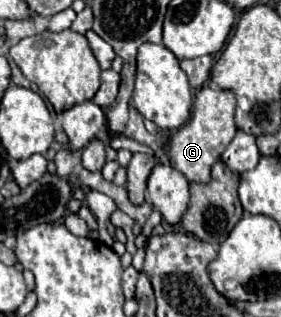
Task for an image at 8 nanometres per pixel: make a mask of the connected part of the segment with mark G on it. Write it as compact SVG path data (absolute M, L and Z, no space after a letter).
M204 86L202 90L198 90L194 98L192 118L170 140L170 162L190 182L210 180L212 164L220 158L224 146L228 146L228 142L236 134L234 112L236 112L236 96L230 90L220 90L214 86Z

